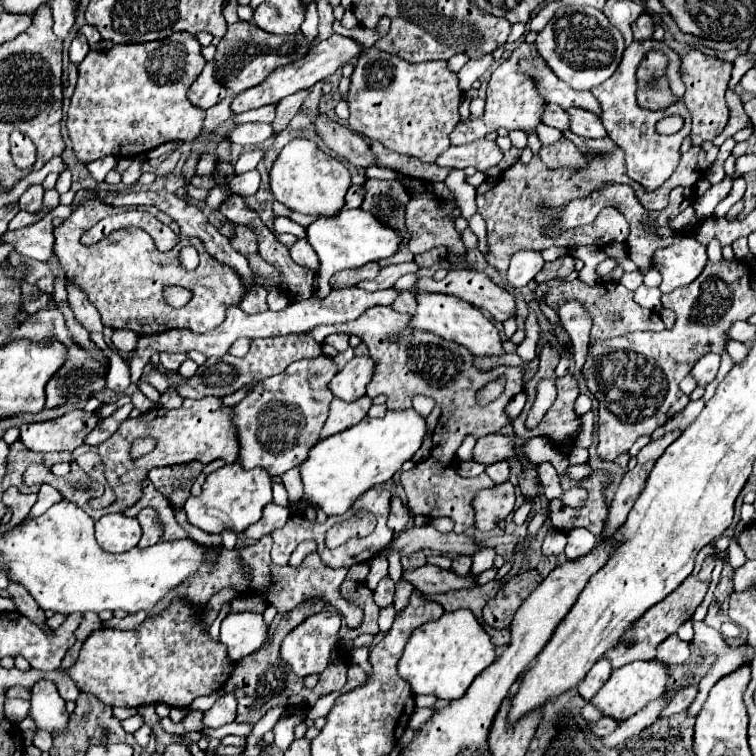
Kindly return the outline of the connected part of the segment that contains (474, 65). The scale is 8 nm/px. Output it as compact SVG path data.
M483 55L481 59L471 59L471 61L467 61L463 67L461 67L461 71L457 73L457 77L459 77L459 87L463 89L463 91L469 91L471 89L471 85L489 69L489 65L493 63L493 55Z

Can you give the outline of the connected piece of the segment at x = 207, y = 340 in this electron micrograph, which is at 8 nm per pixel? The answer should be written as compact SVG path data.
M345 287L345 289L333 289L325 299L319 299L317 295L305 299L305 301L297 301L297 303L289 303L285 309L281 311L263 311L263 313L255 313L255 315L245 315L239 307L231 305L225 309L225 321L207 331L207 333L193 333L187 329L171 329L171 331L163 331L151 337L141 337L139 345L133 353L131 359L127 359L127 365L131 369L131 381L137 383L141 377L141 371L145 367L145 363L151 359L153 353L161 353L161 351L171 351L171 353L185 353L185 351L199 351L205 357L223 357L225 353L229 353L231 345L239 339L239 337L247 337L247 339L257 339L257 337L279 337L279 335L289 335L289 333L303 333L309 331L317 325L323 323L349 323L353 319L357 319L363 311L375 307L375 305L393 305L393 301L397 299L399 291L397 289L385 289L385 291L361 291L357 287Z

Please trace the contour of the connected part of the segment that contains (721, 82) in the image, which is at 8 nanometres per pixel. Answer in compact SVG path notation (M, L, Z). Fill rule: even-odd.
M693 49L687 57L683 57L681 79L687 87L683 95L683 103L693 117L693 129L691 129L693 145L701 145L703 141L713 141L725 129L729 121L729 109L725 105L725 89L729 85L731 69L733 69L733 63L723 61L719 57L705 55L697 49Z

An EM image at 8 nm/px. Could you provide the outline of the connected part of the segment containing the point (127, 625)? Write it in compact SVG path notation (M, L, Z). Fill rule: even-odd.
M139 611L139 613L133 613L133 615L127 615L125 619L109 619L103 623L103 627L113 627L113 629L121 629L121 631L127 631L127 629L137 629L145 619L149 619L153 615L147 615L147 611Z

